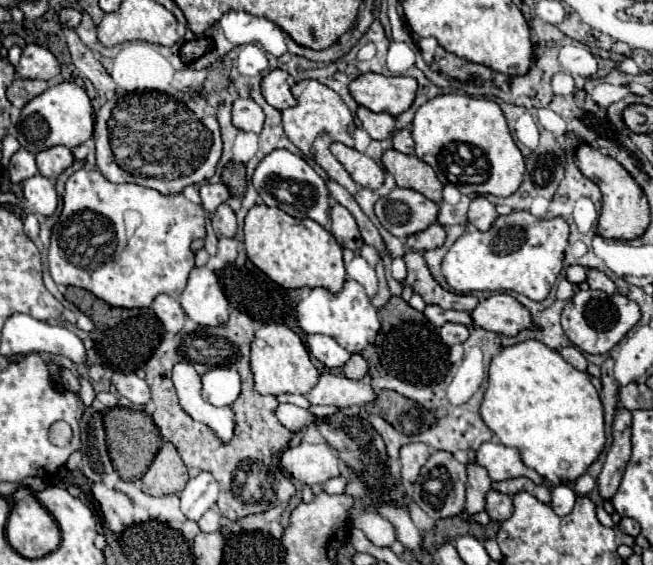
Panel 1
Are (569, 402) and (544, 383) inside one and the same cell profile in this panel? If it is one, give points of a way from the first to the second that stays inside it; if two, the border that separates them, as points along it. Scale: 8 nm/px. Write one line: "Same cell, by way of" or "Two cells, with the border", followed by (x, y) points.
Same cell, by way of (556, 390)

